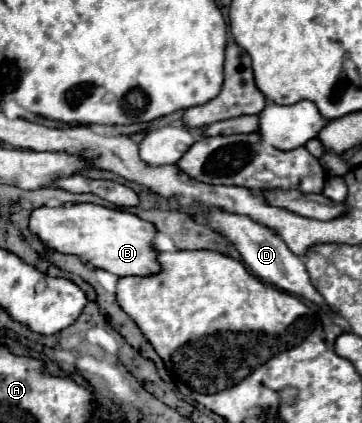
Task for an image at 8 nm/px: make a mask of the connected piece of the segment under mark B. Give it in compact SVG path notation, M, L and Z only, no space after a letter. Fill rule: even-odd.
M92 203L64 205L58 209L40 207L32 211L30 231L38 235L40 241L50 249L78 255L80 259L88 259L88 263L92 263L94 267L106 269L120 277L150 277L160 271L158 251L154 249L156 227L140 219L138 215L122 209L108 209Z

